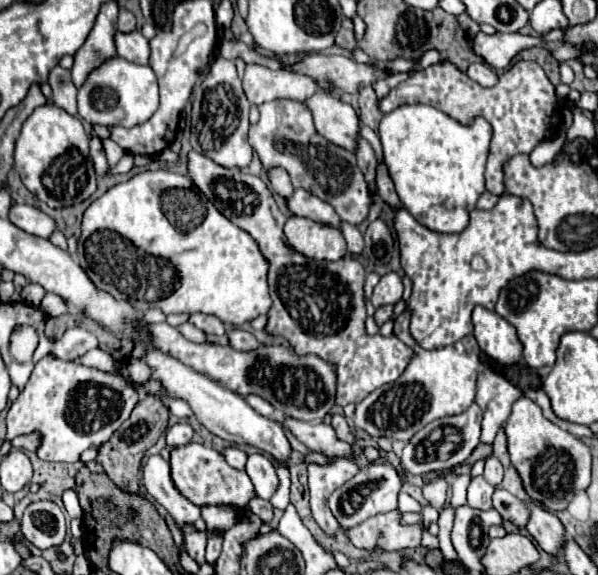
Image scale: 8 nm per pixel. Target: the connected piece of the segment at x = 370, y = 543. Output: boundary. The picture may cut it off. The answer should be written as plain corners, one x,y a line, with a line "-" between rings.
401,510
377,514
359,526
345,530
355,548
371,550
375,546
387,552
399,552
405,548
417,548
421,544
421,526
403,524

